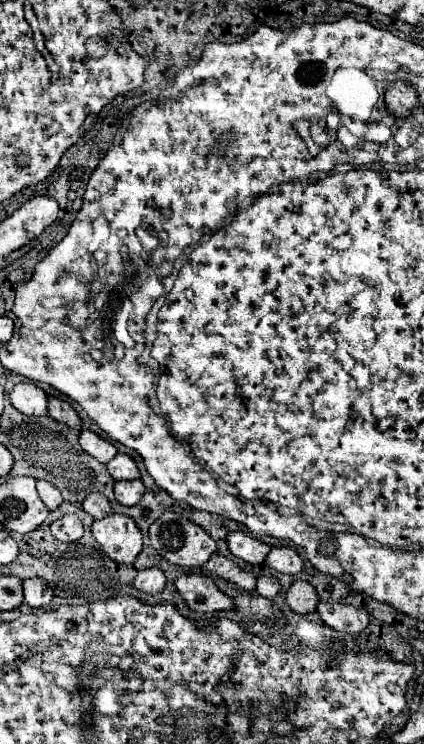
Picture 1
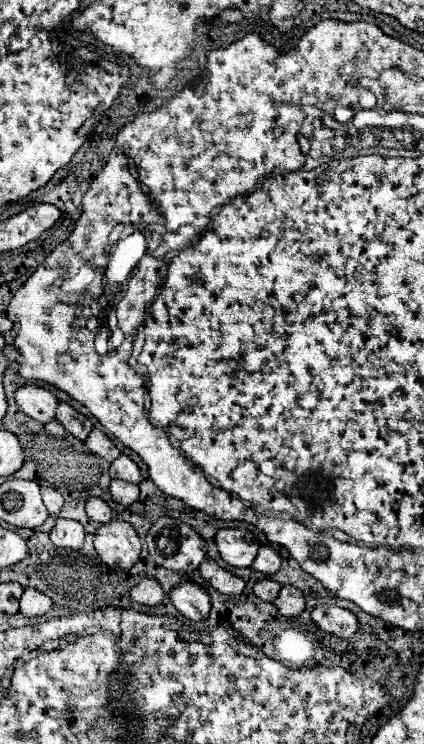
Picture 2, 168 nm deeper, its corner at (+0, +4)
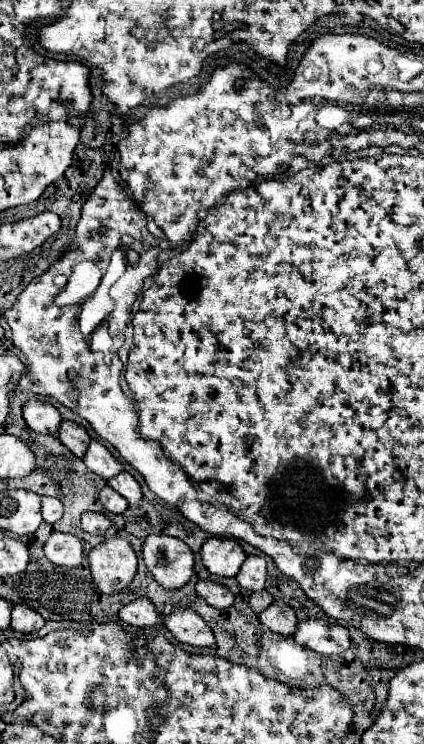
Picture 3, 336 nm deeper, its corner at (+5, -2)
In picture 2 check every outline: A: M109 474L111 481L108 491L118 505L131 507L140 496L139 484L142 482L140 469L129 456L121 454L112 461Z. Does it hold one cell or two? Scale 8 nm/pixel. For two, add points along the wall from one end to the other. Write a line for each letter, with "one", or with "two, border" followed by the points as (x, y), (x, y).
A: two, border (111, 480), (120, 479), (138, 485)

